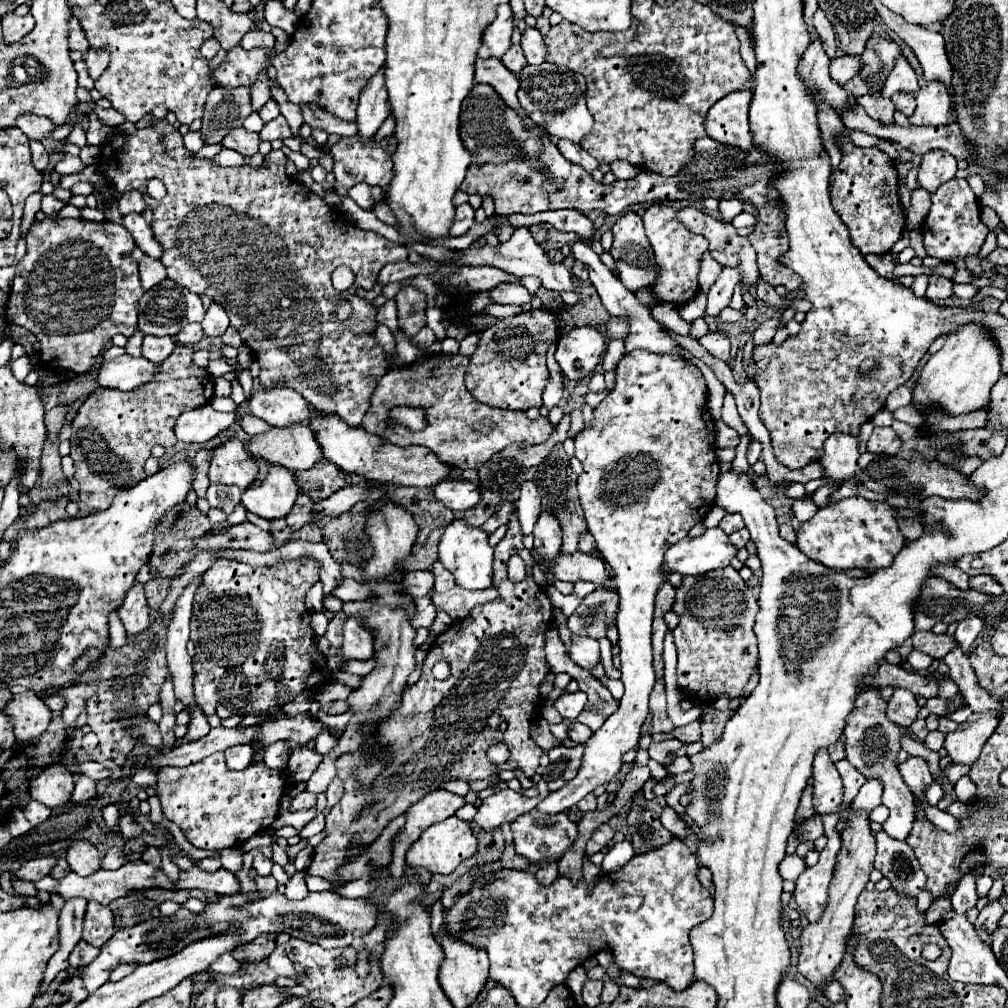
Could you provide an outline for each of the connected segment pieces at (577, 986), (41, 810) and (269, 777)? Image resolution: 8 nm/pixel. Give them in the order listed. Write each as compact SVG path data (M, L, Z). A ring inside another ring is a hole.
M577 966L569 976L567 976L567 988L573 992L573 996L575 996L575 1000L577 1000L577 1004L579 1006L583 1006L583 1000L581 1000L581 986L583 986L583 982L587 980L587 972L585 972L585 968L583 966Z
M31 800L31 802L23 808L23 812L25 812L25 818L31 822L31 826L37 826L37 824L45 822L45 820L51 816L51 810L49 810L47 806L43 806L41 802L35 802L35 800Z
M217 752L185 768L163 768L157 774L157 796L165 818L175 822L195 848L225 850L271 828L285 784L287 778L263 762L249 764L239 772L229 770L223 752Z

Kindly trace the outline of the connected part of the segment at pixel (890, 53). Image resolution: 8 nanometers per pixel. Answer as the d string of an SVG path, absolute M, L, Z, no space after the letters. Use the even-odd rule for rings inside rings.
M871 38L871 42L867 44L867 48L875 48L875 52L879 54L881 62L885 64L883 70L881 70L881 74L885 78L891 72L893 64L895 64L895 56L901 52L899 46L895 42L891 42L891 40L885 40L885 38Z

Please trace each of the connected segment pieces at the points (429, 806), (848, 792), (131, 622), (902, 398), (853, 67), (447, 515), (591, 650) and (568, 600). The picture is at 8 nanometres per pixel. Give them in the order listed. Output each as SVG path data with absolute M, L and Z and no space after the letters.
M433 790L405 812L407 822L403 826L403 832L395 838L395 846L393 846L395 854L393 854L393 862L389 864L393 878L399 880L402 877L405 870L405 854L419 840L421 832L427 826L433 826L453 816L463 804L465 804L463 796L451 794L447 790Z
M843 758L843 760L839 760L839 762L835 762L835 766L837 766L837 770L839 770L839 774L841 774L841 778L843 778L843 802L845 804L851 804L853 802L853 798L855 798L855 794L859 792L859 788L863 786L863 782L867 780L859 770L855 770L849 762L847 762L847 758Z
M135 584L123 606L119 608L119 618L127 630L127 636L133 640L133 638L139 638L141 632L145 632L149 626L151 626L151 618L149 618L149 606L147 606L147 600L145 600L145 594L143 594L143 586L141 584Z
M899 386L887 398L887 410L889 412L893 412L893 410L897 410L901 406L907 406L907 404L911 404L911 390L909 390L909 386Z
M849 54L839 56L839 58L833 58L833 60L831 60L831 66L829 66L831 78L833 78L837 84L849 82L853 76L857 76L857 74L861 72L861 68L863 68L861 58L849 56Z
M395 486L389 494L385 494L385 500L395 502L395 504L403 506L405 510L409 510L411 516L415 518L417 526L419 526L419 534L417 534L413 552L399 564L399 568L405 570L405 572L411 572L411 570L429 570L429 568L433 566L433 562L437 560L437 544L439 544L439 540L441 540L441 536L443 536L443 530L445 530L445 526L447 526L449 522L453 522L455 514L453 514L447 506L443 506L443 502L439 502L439 500L435 498L433 486L429 486L429 488L417 488L417 486L409 486L409 488L399 486L399 488L397 488L397 486Z
M573 636L571 638L571 648L569 648L569 656L587 672L591 672L597 664L597 656L599 654L599 642L591 636Z
M549 585L547 588L547 594L554 608L559 608L566 615L570 616L579 607L581 599L573 594L563 595L554 586Z

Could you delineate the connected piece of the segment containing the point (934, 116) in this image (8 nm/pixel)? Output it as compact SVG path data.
M927 82L917 90L917 108L909 122L919 126L947 126L953 122L951 96L941 82Z

